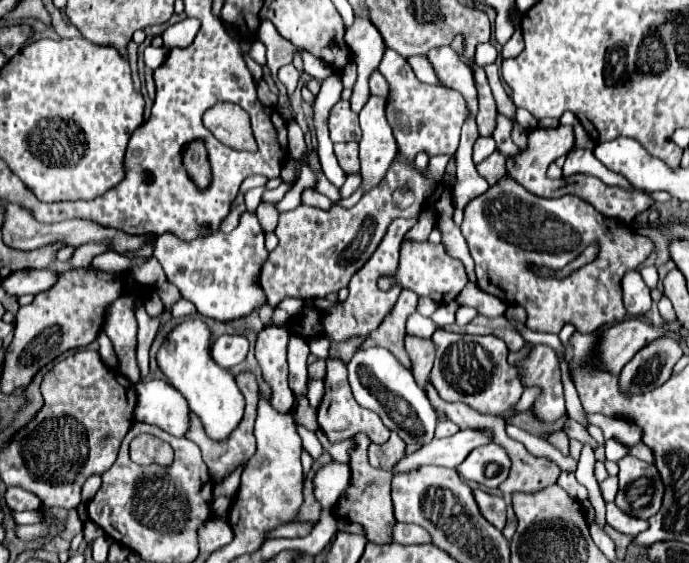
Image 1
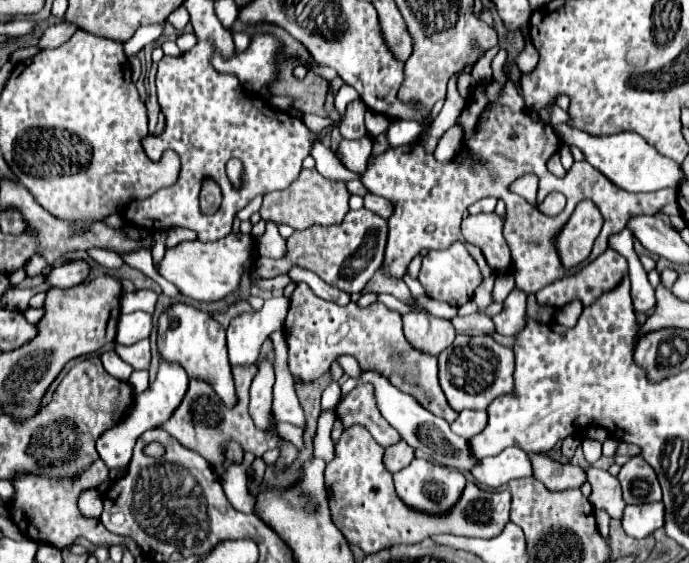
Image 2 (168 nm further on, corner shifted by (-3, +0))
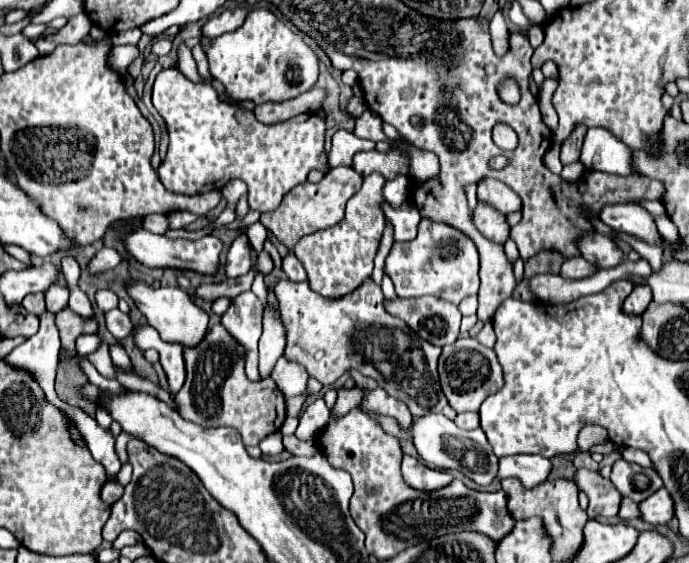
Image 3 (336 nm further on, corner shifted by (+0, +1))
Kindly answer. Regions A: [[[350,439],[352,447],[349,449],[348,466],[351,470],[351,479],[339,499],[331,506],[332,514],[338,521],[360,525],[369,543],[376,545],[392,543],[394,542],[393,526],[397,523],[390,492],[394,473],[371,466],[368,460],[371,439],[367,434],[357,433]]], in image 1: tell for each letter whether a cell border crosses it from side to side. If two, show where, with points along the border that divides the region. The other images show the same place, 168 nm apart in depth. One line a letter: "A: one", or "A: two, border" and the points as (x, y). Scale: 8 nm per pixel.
A: one

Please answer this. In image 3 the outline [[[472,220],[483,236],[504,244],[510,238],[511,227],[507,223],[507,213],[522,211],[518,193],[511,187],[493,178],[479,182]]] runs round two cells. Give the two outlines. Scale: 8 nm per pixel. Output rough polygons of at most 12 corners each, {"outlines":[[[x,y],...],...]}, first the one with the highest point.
{"outlines":[[[493,178],[477,187],[478,200],[502,213],[522,211],[518,193]],[[478,200],[472,220],[483,236],[504,244],[505,214]]]}

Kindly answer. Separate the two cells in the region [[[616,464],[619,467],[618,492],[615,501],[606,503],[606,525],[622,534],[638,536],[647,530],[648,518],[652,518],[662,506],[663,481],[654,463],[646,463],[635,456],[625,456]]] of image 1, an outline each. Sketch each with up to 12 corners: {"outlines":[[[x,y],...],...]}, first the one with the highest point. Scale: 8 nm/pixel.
{"outlines":[[[630,455],[616,464],[615,505],[652,518],[664,493],[657,467]],[[606,503],[606,525],[622,534],[638,536],[648,519],[630,516]]]}

